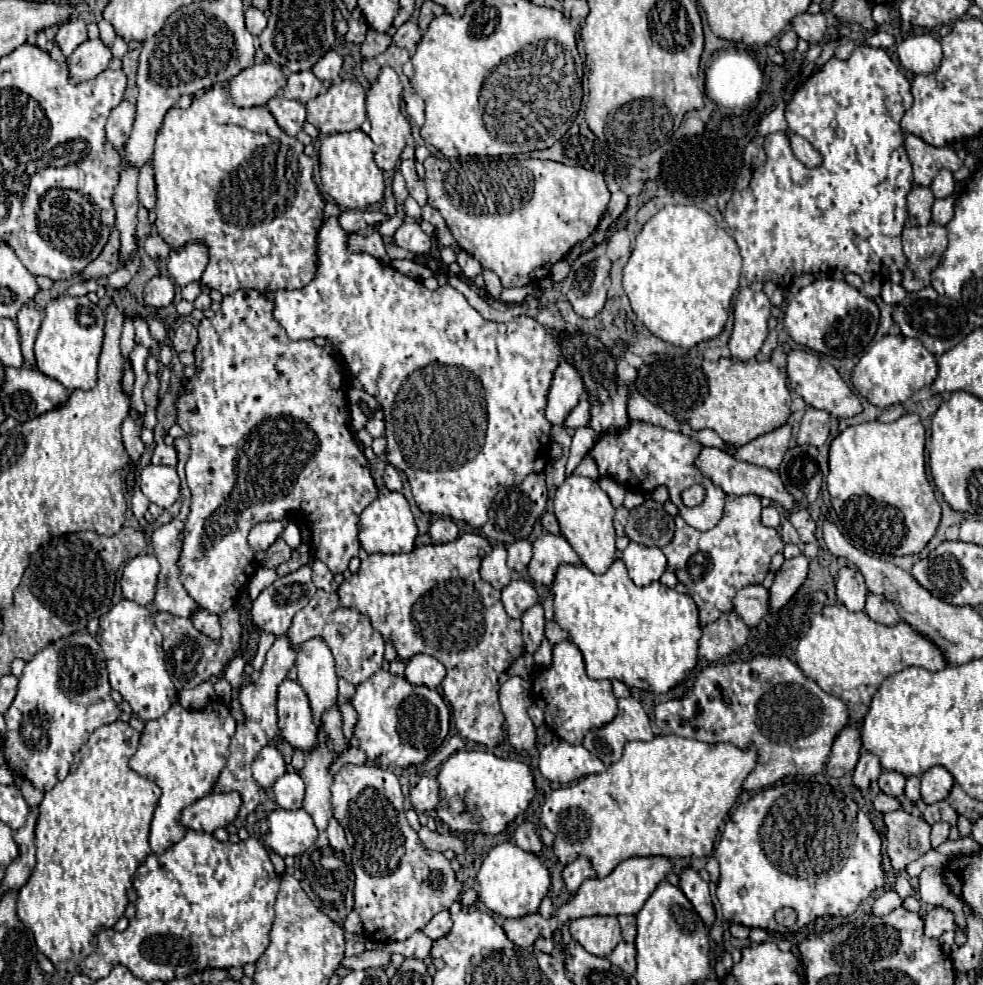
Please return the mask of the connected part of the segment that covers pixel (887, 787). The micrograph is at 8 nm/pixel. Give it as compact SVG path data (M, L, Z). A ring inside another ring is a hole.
M882 771L880 779L878 779L878 785L884 793L900 797L904 793L904 781L906 781L906 777L898 771Z

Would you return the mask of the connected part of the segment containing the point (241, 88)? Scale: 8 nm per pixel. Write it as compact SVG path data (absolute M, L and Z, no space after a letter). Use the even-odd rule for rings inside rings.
M258 63L240 71L230 81L230 97L236 107L266 105L286 85L286 75L280 65Z

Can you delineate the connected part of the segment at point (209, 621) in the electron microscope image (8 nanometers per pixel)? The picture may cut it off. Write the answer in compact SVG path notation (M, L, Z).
M200 611L200 613L196 613L196 617L192 617L192 621L194 621L194 627L200 631L200 633L204 633L206 637L210 637L212 641L220 641L220 637L222 637L222 627L220 627L220 621L218 621L218 617L216 615L212 615L212 613L208 613L208 611Z

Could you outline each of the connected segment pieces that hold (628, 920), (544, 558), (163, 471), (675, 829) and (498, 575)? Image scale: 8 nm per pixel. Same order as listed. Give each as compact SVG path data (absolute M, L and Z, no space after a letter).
M620 915L620 929L622 929L622 939L626 943L634 943L636 937L636 917L634 915Z
M546 533L546 535L540 535L532 545L534 545L534 555L528 565L528 573L540 585L550 587L554 583L554 575L560 565L580 563L578 555L562 535Z
M146 465L140 473L142 493L162 509L168 509L180 495L180 479L174 467Z
M660 735L660 737L654 737L652 741L632 741L624 747L624 753L622 753L622 759L612 763L604 773L594 773L594 775L588 775L584 777L582 781L578 783L572 783L568 787L560 787L556 791L552 791L542 807L542 815L540 815L540 821L556 835L556 841L554 841L554 853L558 855L558 859L566 865L570 861L574 861L576 857L588 857L592 861L592 867L596 869L596 875L598 877L606 877L620 861L624 859L630 859L630 857L652 857L652 855L660 855L660 857L668 857L668 859L684 859L684 857L696 857L696 859L704 859L704 857L710 857L712 855L712 849L714 849L714 841L716 841L716 835L718 835L718 829L720 825L724 823L726 815L730 813L730 809L734 807L736 799L740 797L742 793L742 785L746 781L746 777L750 775L750 771L756 767L758 763L758 751L754 745L746 747L746 749L740 749L732 743L702 743L702 741L696 741L696 739L684 739L684 737L678 737L678 735Z
M494 545L492 551L482 559L480 575L494 589L502 589L502 587L506 587L510 583L512 571L506 565L506 547L504 545Z

